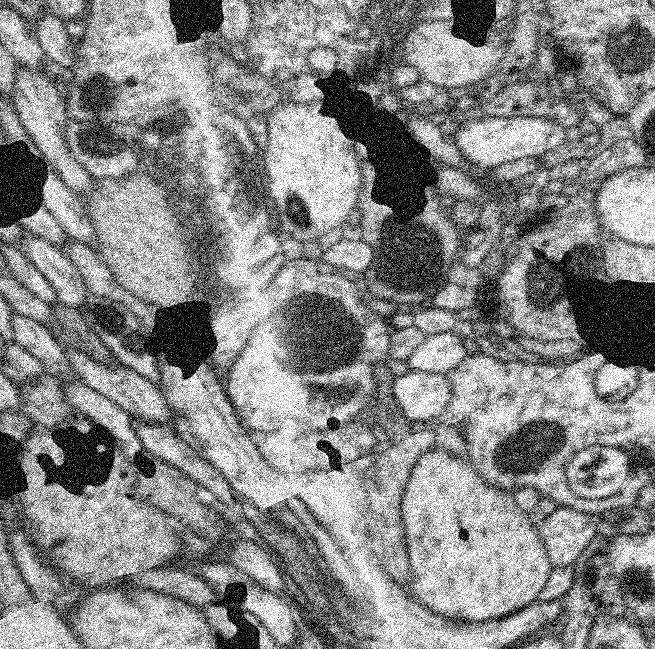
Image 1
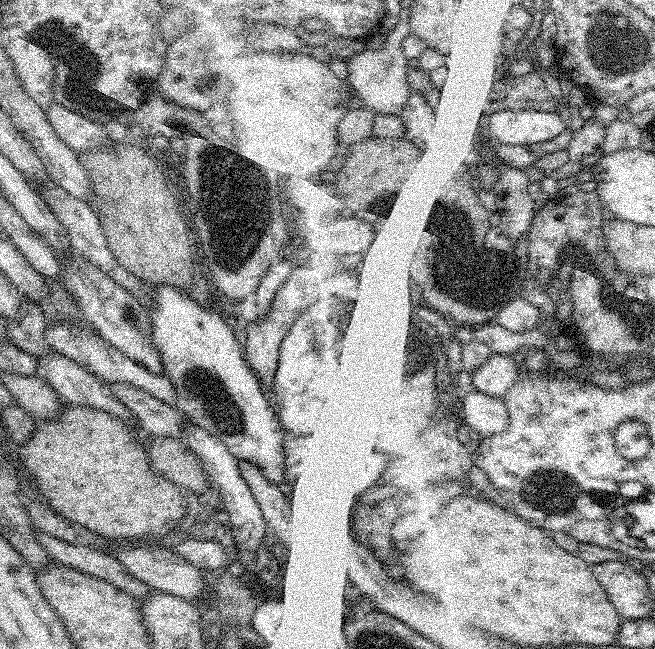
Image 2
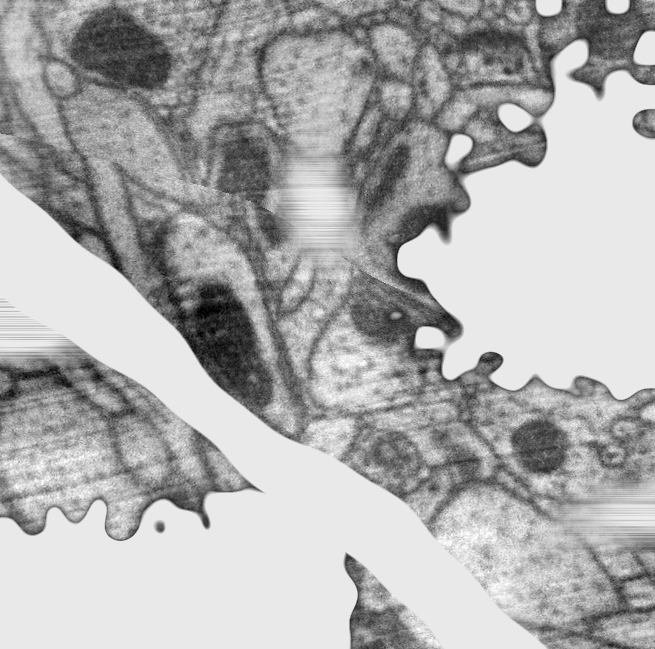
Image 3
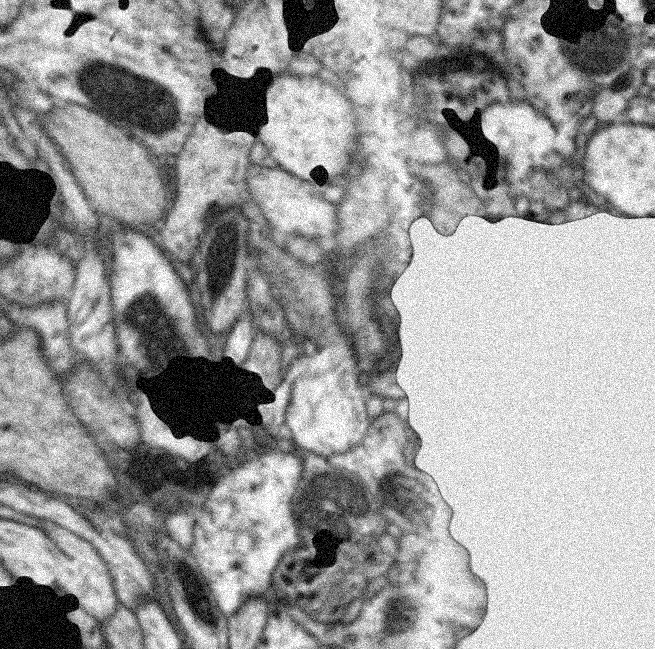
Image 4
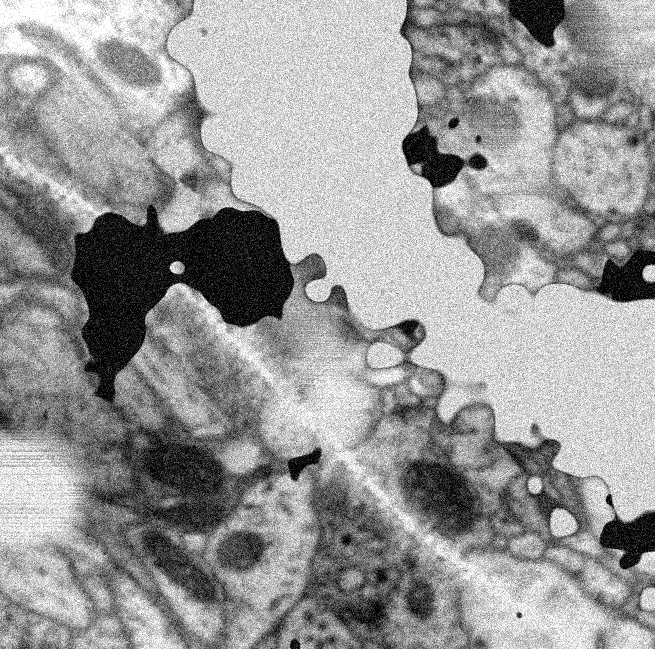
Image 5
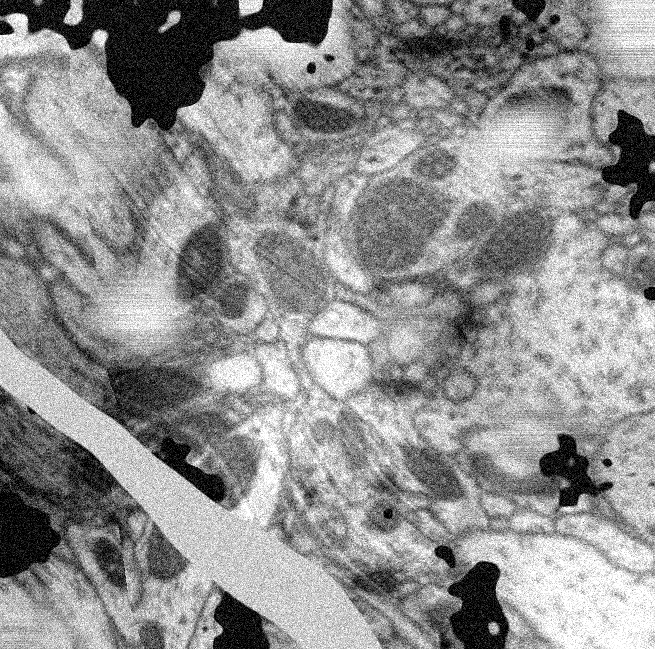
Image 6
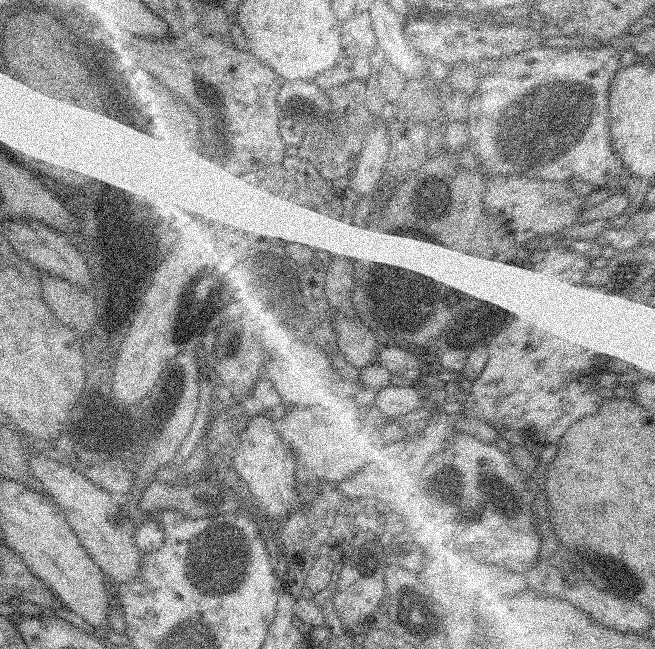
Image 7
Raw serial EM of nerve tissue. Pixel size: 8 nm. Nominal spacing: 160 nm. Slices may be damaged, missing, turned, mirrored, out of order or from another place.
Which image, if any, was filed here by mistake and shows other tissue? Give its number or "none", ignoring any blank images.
none

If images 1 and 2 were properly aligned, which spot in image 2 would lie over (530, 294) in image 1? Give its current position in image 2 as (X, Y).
(589, 311)

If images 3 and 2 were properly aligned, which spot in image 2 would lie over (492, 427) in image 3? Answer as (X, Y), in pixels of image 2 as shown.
(495, 468)

